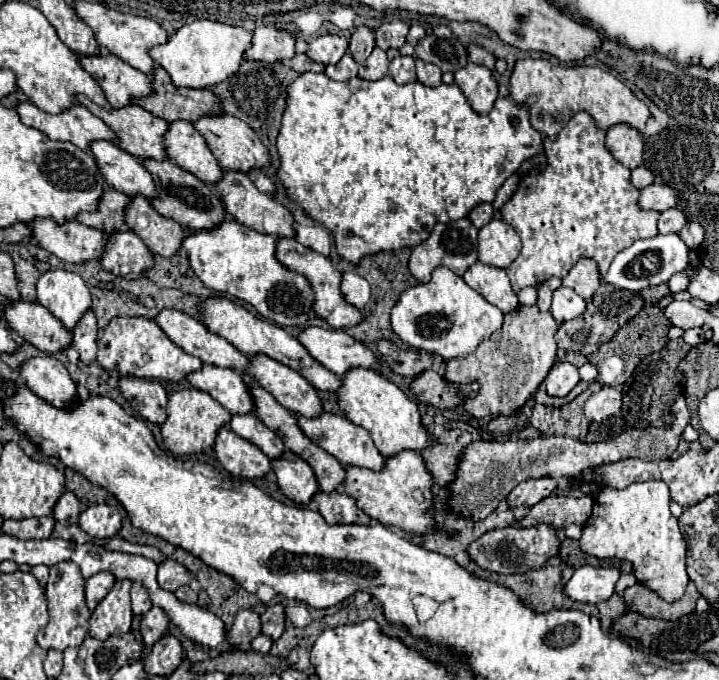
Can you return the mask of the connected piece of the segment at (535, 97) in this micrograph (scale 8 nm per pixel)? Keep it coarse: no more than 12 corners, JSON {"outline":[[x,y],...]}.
{"outline":[[519,60],[511,98],[555,140],[585,110],[643,134],[649,108],[597,66]]}

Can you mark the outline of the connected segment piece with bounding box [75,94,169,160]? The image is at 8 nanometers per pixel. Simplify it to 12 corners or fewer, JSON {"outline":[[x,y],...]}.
{"outline":[[137,104],[105,110],[85,106],[115,132],[115,144],[135,158],[165,158],[169,124]]}

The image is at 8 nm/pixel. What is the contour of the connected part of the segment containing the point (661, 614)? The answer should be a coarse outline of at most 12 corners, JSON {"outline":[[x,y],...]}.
{"outline":[[689,582],[683,598],[661,600],[641,584],[625,588],[627,610],[645,618],[679,620],[695,610],[699,592]]}

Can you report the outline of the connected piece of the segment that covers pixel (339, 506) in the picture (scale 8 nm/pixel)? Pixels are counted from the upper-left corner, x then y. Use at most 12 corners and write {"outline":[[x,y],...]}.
{"outline":[[337,490],[317,492],[327,524],[369,524],[355,500]]}

